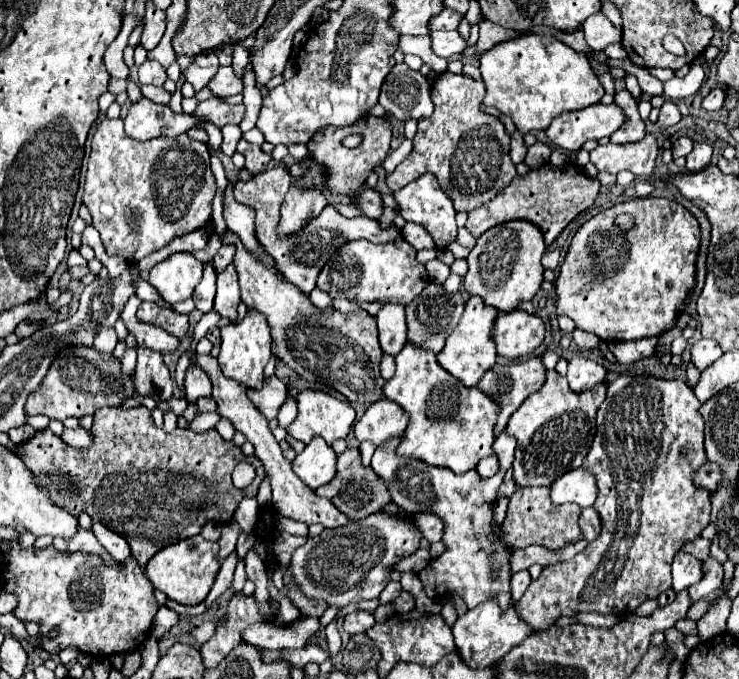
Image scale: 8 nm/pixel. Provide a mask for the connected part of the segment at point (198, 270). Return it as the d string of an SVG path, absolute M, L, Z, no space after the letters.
M174 253L150 269L148 281L166 301L178 303L192 297L192 291L202 277L202 265L204 263L192 253Z

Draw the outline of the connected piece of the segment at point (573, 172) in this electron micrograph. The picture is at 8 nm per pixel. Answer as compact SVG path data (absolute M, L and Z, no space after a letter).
M544 165L540 169L532 169L528 175L516 175L512 183L490 203L484 203L482 207L474 209L468 213L466 229L474 235L480 237L486 229L510 221L510 219L528 219L536 223L546 237L546 245L550 245L560 231L584 209L588 209L600 189L600 181L588 179L578 167L574 165L564 165L564 167L552 167Z

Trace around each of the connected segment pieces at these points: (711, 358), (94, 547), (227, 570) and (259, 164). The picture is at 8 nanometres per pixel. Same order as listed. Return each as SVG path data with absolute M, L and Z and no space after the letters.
M700 339L692 345L692 363L700 371L710 367L720 355L722 355L722 349L718 347L718 343L714 343L714 339Z
M78 529L76 539L54 539L52 545L58 547L58 551L68 551L68 553L82 551L82 553L92 553L92 555L98 555L106 565L110 565L110 567L120 567L118 561L110 559L110 555L108 555L106 549L98 543L98 539L94 539L94 535L88 533L88 531L84 531L84 529Z
M230 553L230 555L222 561L222 567L220 567L220 571L218 571L218 579L216 579L212 591L208 593L208 597L204 600L206 607L210 607L214 599L216 599L218 595L222 595L222 593L230 587L232 575L234 575L234 567L236 567L236 561L238 561L238 555L236 555L236 553Z
M240 139L238 141L238 149L236 149L238 153L242 153L244 157L246 157L246 169L250 171L250 173L262 173L264 169L266 169L266 165L270 163L270 155L266 155L258 145L250 145L248 141L244 141L244 139Z

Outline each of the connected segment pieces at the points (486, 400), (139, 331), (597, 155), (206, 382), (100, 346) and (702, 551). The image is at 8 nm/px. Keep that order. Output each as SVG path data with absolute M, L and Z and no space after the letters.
M406 343L396 355L396 373L386 383L384 395L410 415L410 423L396 451L400 457L464 473L474 469L482 457L492 455L492 427L498 405L476 387L458 383L458 379L444 371L428 351L420 351L420 347Z
M132 295L128 299L122 315L120 315L126 329L136 337L138 347L148 347L148 349L154 349L158 353L174 353L180 345L180 339L176 339L174 335L170 335L162 327L138 321L138 317L136 317L138 305L140 305L140 299L136 295Z
M648 135L640 143L630 145L598 145L590 151L590 161L598 171L618 175L620 171L632 171L640 179L656 179L656 155L658 143L654 135Z
M190 365L186 371L186 399L192 403L198 397L210 397L212 395L212 383L208 375L200 369Z
M110 329L110 331L98 331L98 335L94 339L94 349L96 351L110 355L116 345L118 345L118 337L116 337L114 329Z
M698 537L698 539L694 539L694 543L686 545L684 551L690 553L690 555L694 555L694 557L698 557L700 561L706 561L706 559L710 557L710 545L712 545L712 543L710 543L708 539Z

